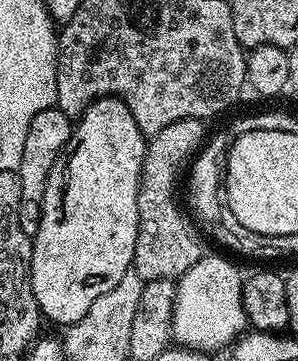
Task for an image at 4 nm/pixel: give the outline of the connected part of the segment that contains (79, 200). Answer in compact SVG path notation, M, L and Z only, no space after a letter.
M101 97L98 101L93 101L85 108L79 120L73 126L73 134L69 136L69 142L65 144L65 149L57 156L55 167L51 167L49 178L47 179L47 191L45 199L39 206L41 212L41 222L37 225L37 233L32 234L33 257L29 261L29 278L33 294L37 300L37 306L41 309L41 316L46 322L54 321L60 327L73 325L91 308L91 303L99 299L99 295L107 295L123 275L127 275L133 268L133 256L135 255L135 239L139 235L139 179L143 171L143 159L145 158L145 147L147 138L139 131L131 111L126 107L119 97Z

